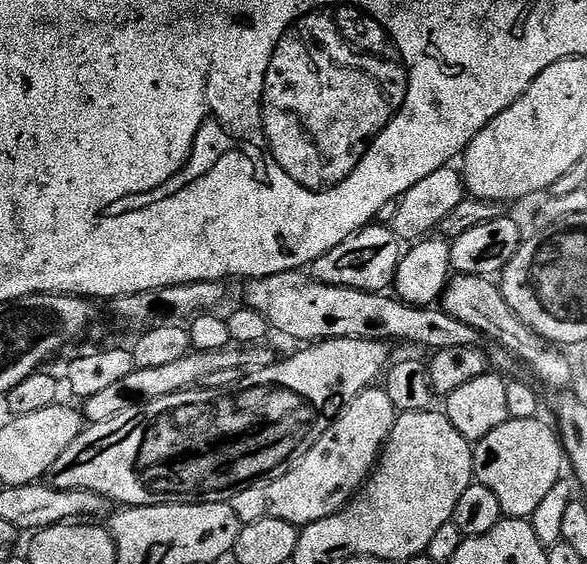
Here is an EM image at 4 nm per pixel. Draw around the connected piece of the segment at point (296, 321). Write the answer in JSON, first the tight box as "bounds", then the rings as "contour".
{"bounds":[242,270,481,352],"contour":[[[302,270],[286,271],[260,279],[249,279],[242,284],[243,299],[246,306],[251,307],[261,317],[265,317],[268,328],[272,332],[280,331],[291,339],[300,339],[300,344],[314,345],[321,339],[377,339],[380,341],[398,341],[399,343],[416,343],[432,352],[454,347],[473,347],[480,342],[481,334],[456,317],[443,311],[438,306],[414,307],[412,303],[405,303],[391,293],[377,291],[358,291],[352,287],[338,287],[325,285],[314,278],[306,279]]]}

